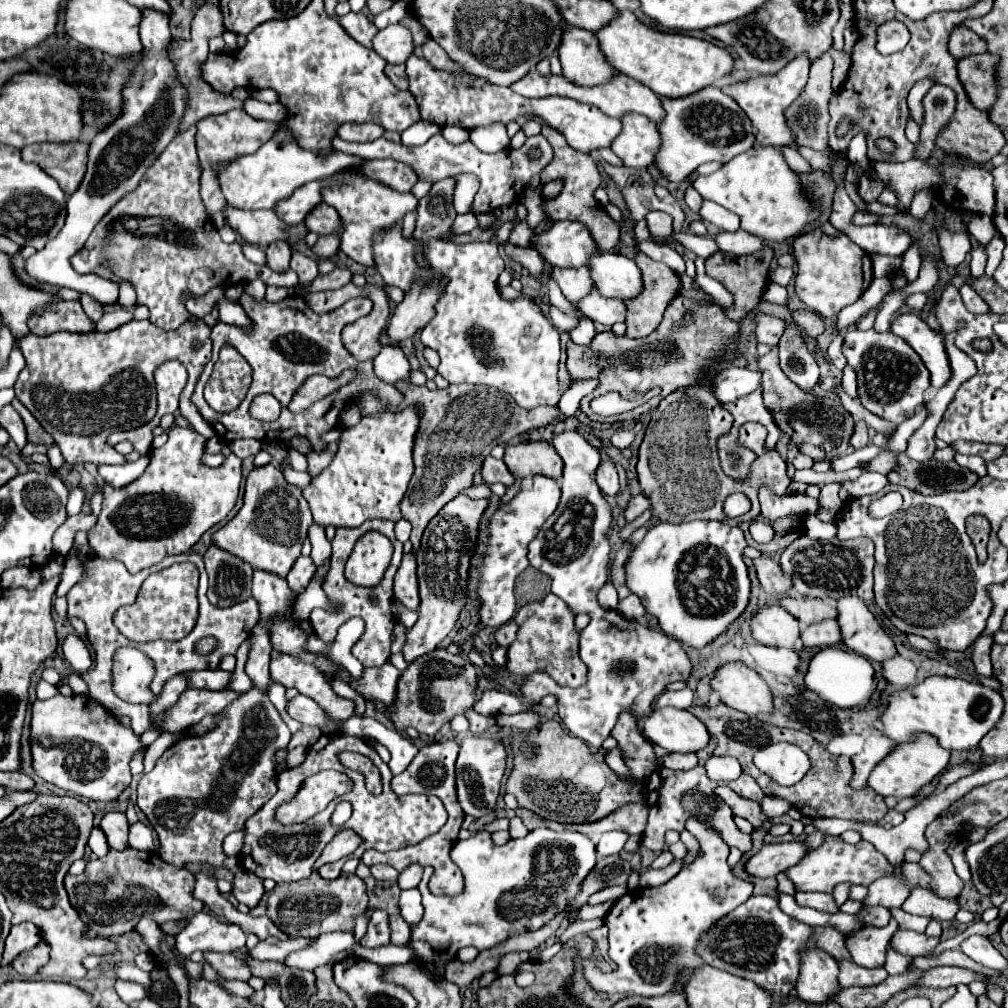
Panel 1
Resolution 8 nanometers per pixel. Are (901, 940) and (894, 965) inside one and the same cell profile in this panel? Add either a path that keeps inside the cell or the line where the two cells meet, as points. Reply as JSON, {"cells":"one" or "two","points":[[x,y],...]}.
{"cells":"two","points":[[889,948],[892,948],[894,951],[896,951],[897,954],[903,955],[907,958],[912,958],[913,960]]}

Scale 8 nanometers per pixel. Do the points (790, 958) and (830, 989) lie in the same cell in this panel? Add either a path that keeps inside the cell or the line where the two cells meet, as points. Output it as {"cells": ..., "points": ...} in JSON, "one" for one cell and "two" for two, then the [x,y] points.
{"cells":"two","points":[[794,993],[800,976],[803,952],[807,950],[822,950],[825,954],[829,955],[829,958],[839,961]]}

